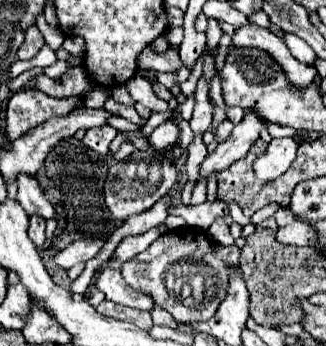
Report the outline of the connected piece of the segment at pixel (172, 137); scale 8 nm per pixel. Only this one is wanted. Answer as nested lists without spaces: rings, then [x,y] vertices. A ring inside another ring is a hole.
[[[168,120],[162,126],[158,126],[150,136],[146,136],[146,140],[154,152],[162,152],[166,146],[178,140],[178,126],[172,120]]]

